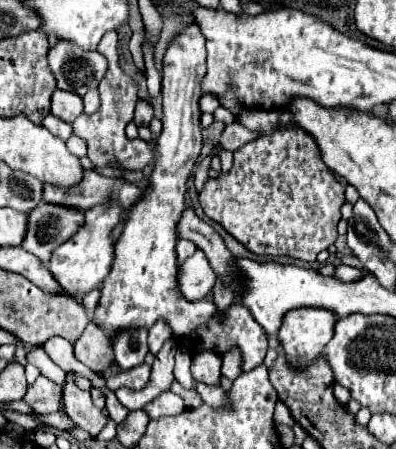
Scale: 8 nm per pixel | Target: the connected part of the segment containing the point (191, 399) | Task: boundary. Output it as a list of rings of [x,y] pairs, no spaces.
[[[175,384],[175,394],[179,394],[179,396],[183,398],[183,402],[185,402],[187,408],[199,408],[199,406],[203,404],[203,400],[201,400],[201,396],[197,394],[195,388],[187,390],[187,388],[183,388],[181,384]]]

